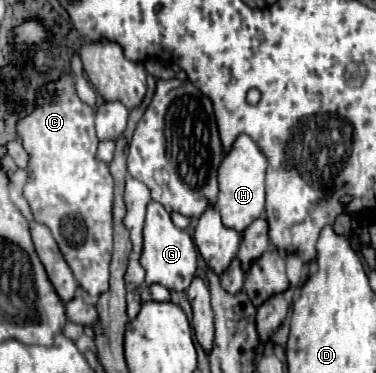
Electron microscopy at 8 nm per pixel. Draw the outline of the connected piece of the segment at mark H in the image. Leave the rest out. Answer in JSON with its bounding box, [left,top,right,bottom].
[216,134,268,232]

